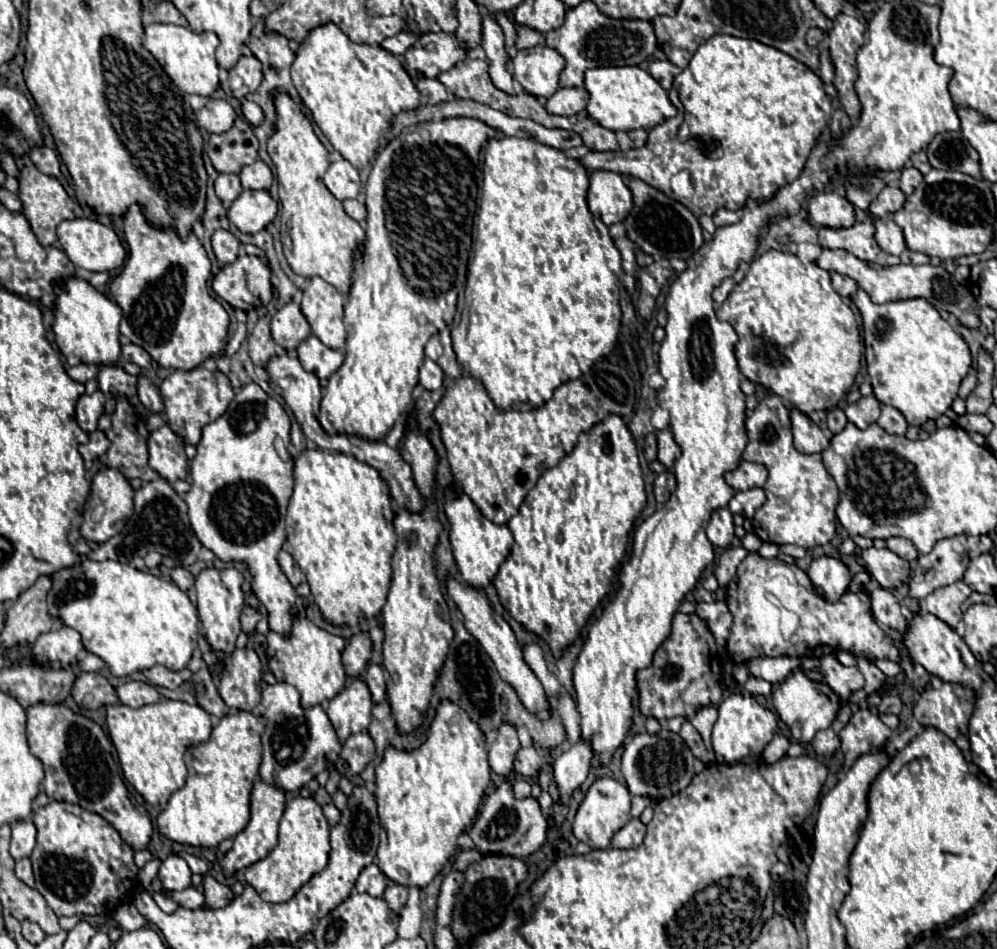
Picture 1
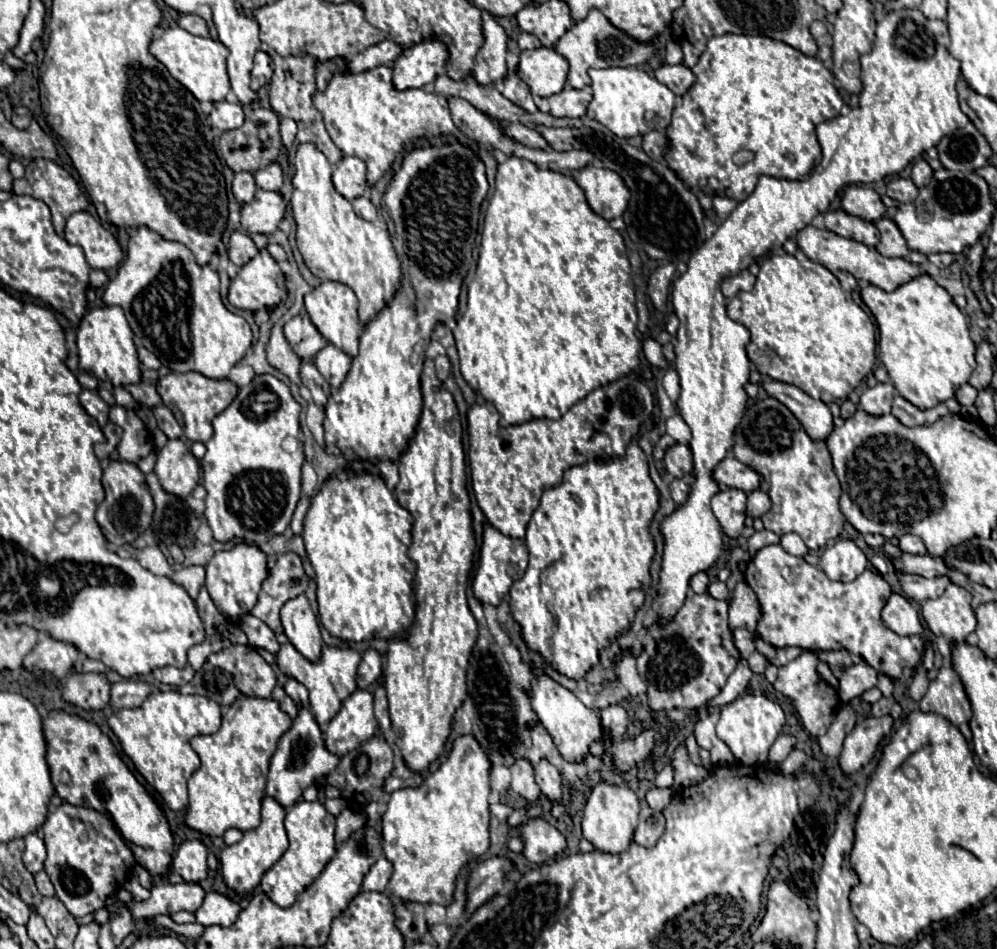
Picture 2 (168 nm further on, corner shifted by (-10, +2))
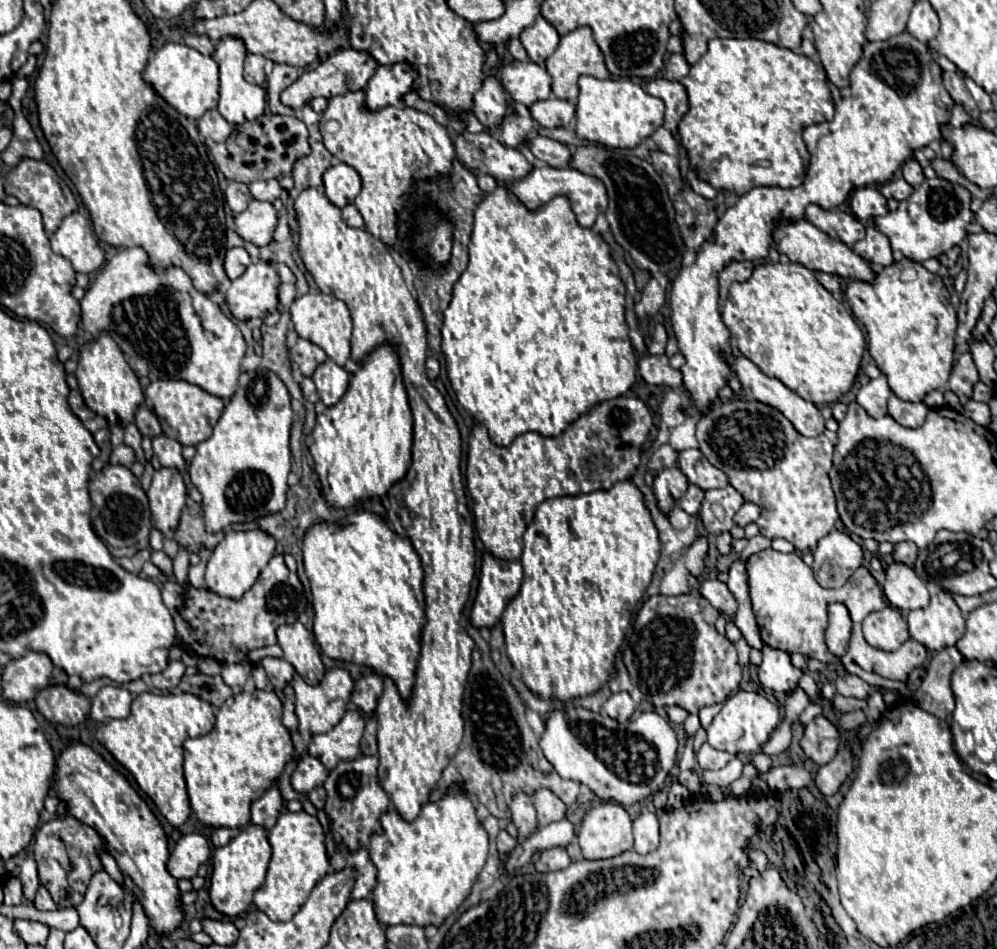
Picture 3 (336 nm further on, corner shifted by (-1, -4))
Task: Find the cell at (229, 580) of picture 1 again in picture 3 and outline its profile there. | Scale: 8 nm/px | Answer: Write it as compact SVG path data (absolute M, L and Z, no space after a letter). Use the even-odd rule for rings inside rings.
M261 530L227 532L223 542L217 544L217 548L213 550L207 562L207 568L205 568L207 590L231 600L243 598L243 594L255 584L255 578L259 576L259 572L269 564L273 552L275 552L275 540Z

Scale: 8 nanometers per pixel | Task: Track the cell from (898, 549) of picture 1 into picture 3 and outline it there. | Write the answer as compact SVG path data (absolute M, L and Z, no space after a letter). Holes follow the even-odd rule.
M899 542L899 544L895 544L895 550L893 550L895 562L901 562L901 564L911 566L915 562L917 555L918 547L913 542Z

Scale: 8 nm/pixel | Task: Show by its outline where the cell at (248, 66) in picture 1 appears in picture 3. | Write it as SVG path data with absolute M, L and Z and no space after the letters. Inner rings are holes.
M247 54L247 58L245 58L245 78L247 78L247 82L263 86L263 82L265 82L263 66L265 66L265 58L263 56Z

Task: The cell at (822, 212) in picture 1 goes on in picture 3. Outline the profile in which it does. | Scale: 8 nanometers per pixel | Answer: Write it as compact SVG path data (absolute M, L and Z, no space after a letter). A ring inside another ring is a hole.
M877 188L853 190L849 206L859 220L869 220L869 218L887 214L887 200L881 196Z

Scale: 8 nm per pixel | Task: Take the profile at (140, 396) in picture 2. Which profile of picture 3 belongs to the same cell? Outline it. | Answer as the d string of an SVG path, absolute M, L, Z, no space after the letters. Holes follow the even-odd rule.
M139 406L139 410L135 412L135 424L139 428L139 432L143 436L159 436L161 434L161 426L159 426L159 418L145 406Z

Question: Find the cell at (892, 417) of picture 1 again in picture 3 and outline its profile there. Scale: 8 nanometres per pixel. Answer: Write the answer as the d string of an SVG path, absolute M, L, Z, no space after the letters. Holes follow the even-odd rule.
M895 394L889 398L889 416L895 418L901 426L907 428L919 428L925 422L929 408L923 402L903 402Z

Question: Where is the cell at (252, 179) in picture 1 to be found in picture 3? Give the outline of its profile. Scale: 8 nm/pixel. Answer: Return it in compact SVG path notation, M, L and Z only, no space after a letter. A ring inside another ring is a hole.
M263 180L263 182L253 182L249 184L249 190L251 190L251 196L257 198L257 200L267 200L267 202L273 202L279 198L281 194L281 186L277 180Z

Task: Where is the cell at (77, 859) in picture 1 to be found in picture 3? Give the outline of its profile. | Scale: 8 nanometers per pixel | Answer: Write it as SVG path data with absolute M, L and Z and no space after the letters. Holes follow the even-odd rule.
M71 814L53 816L53 820L45 822L37 830L33 854L39 866L39 882L49 890L53 902L59 908L75 908L79 906L79 902L83 902L87 882L91 882L93 874L97 874L103 868L99 858L101 852L107 852L103 838L91 826L79 822Z

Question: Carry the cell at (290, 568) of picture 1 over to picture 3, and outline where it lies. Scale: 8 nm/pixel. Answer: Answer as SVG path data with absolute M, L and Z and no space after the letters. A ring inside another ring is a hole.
M277 554L259 574L253 588L241 600L221 598L209 590L187 590L185 606L173 614L177 640L183 650L199 656L211 656L221 664L235 664L253 648L277 644L275 630L281 624L295 622L299 612L307 606L303 586L295 572L289 572L283 556Z

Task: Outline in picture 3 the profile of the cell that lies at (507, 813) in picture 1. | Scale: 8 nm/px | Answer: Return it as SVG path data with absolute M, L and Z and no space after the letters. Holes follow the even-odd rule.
M551 848L551 850L543 850L535 862L537 872L553 872L553 870L561 870L567 868L571 864L571 858L567 856L565 848Z

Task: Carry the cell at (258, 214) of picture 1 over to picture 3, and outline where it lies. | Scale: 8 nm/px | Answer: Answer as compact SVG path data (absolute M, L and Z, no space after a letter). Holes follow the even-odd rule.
M251 200L247 210L235 216L235 232L255 246L267 246L273 240L277 212L271 202Z

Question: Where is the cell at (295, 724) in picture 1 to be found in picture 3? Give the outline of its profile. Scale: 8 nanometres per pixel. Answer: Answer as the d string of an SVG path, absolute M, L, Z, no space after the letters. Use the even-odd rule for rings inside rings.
M275 782L269 790L265 790L265 794L261 798L257 798L251 804L251 822L271 830L271 826L277 822L281 810L283 810L281 790L279 790L279 782Z

